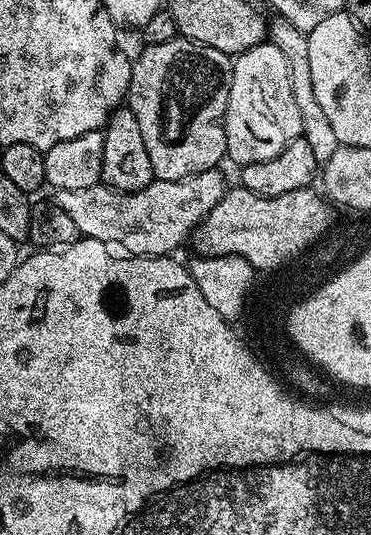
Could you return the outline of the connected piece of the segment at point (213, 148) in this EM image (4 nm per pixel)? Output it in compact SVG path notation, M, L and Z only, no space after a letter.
M182 37L166 39L144 48L139 56L134 56L125 103L131 108L133 117L137 117L137 126L141 129L145 153L149 153L149 165L153 165L155 179L189 179L203 173L199 171L207 171L224 162L227 138L223 118L229 101L232 60L209 45Z

